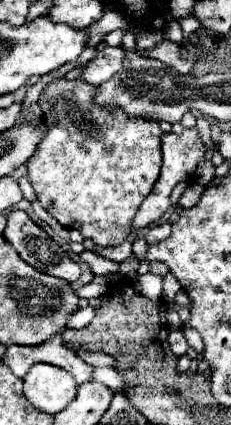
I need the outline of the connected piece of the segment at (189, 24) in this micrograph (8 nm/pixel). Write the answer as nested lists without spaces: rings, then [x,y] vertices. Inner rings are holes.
[[[194,16],[178,19],[178,22],[182,28],[182,31],[183,31],[183,40],[181,42],[181,45],[186,46],[188,43],[187,42],[188,41],[188,35],[191,35],[191,33],[194,33],[194,32],[200,30],[201,23]]]

